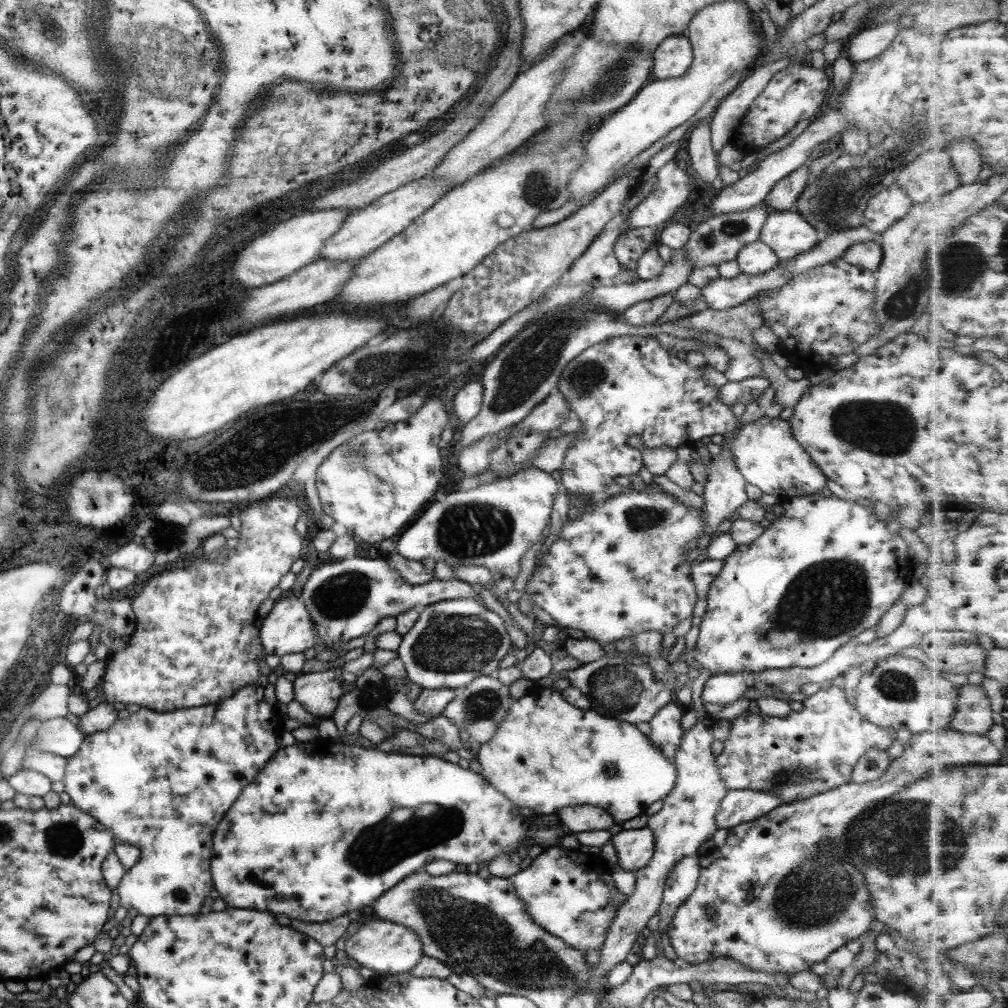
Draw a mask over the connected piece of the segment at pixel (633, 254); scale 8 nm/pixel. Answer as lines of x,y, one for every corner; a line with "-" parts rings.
649,226
621,230
614,240
613,252
620,268
632,270
636,274
636,262
639,255
657,241
660,227

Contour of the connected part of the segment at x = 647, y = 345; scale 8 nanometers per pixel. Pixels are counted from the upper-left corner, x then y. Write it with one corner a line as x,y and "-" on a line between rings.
623,336
614,337
608,341
604,341
590,348
587,348
584,352
581,352
579,356
573,358
568,364
565,364
562,369
561,376
558,376
559,380
556,380
557,388
554,392
559,393
563,397
563,401
567,403
567,409
571,411
573,417
579,419
580,428
579,431
574,433
574,438
567,445
562,465
561,465
561,478
559,478
560,488
564,492
571,492
571,494
589,494
592,496
599,496
604,490
605,486
613,484
613,480
618,476
626,476
631,478
635,476
639,469
642,467
641,452
637,448
627,445
627,438
629,436
639,436
643,444
643,448
657,448
660,446
668,446
669,448
677,448
683,445
695,445
704,436
713,436
713,434
724,435
729,432
736,425
736,416
731,413
731,409
725,404
721,404
717,400
717,392
719,388
709,384
707,378
701,373
700,368
693,368
687,365
687,362
679,360
675,356
671,356
667,350
663,350
661,346
656,342
653,337
635,337
635,336

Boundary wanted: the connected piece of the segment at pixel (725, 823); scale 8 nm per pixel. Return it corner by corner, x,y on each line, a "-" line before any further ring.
731,789
719,802
715,816
716,828
733,828
737,824
752,822
761,816
767,816
773,808
781,805
781,801
772,792

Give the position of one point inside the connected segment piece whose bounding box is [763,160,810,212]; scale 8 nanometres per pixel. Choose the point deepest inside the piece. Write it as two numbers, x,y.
782,196

